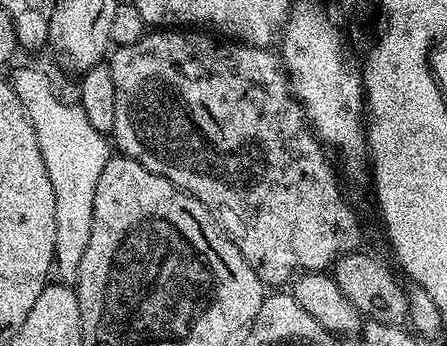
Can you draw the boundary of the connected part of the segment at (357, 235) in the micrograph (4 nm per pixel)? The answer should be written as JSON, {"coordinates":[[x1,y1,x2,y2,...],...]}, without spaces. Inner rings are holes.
{"coordinates":[[155,28,144,34,141,40,137,40,137,44,118,47,110,55,109,65,113,88,117,88,117,120,113,120,113,142,115,138,114,145,117,150,119,145,118,153,124,158,137,160,137,164,149,168,149,172,169,180,185,193,192,194,230,235,241,256,245,256,249,268,253,268,264,287,279,288,282,287,279,286,282,282,290,283,304,272,326,271,334,267,338,258,356,253,362,247,359,246,363,242,363,226,359,223,359,214,351,207,350,200,343,195,343,190,339,187,340,175,337,170,335,175,335,170,327,159,328,151,311,129,307,116,303,113,303,105,291,91,291,83,287,80,287,72,283,68,280,55,274,49,246,46,243,42,234,40,220,40,195,28]]}

